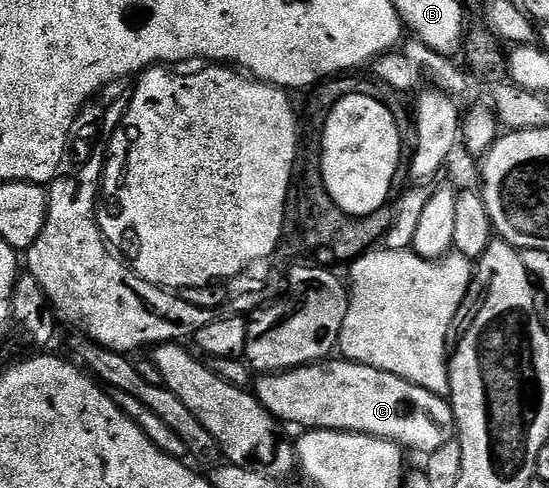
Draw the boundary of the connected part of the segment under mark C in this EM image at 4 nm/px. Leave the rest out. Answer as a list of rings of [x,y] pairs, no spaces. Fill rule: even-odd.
[[[323,360],[311,362],[308,366],[297,366],[295,370],[266,372],[262,378],[253,383],[252,390],[259,404],[267,410],[279,423],[291,422],[294,426],[302,426],[308,430],[343,430],[353,434],[367,434],[383,438],[405,448],[407,451],[419,450],[422,456],[432,453],[440,444],[451,441],[455,437],[454,409],[441,394],[428,392],[428,388],[420,388],[392,372],[384,372],[380,368],[365,366],[359,362],[345,360]]]

